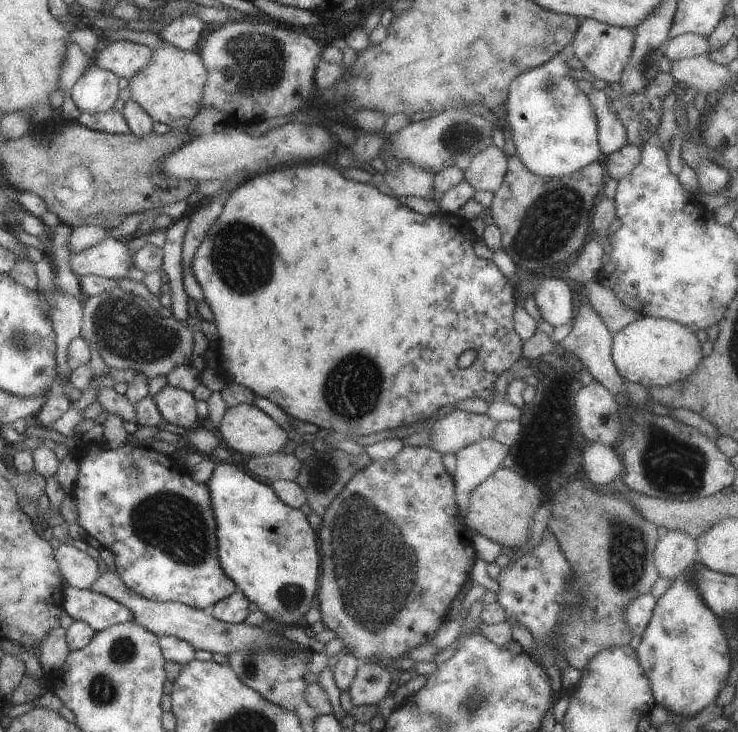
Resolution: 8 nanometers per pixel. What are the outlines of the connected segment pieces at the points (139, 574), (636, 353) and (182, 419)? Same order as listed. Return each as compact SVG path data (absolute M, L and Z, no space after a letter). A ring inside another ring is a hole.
M127 442L117 449L108 449L97 444L81 447L81 458L76 474L76 479L71 495L77 509L77 524L85 530L88 539L93 538L103 550L109 551L113 556L113 564L121 582L129 590L140 597L154 601L173 601L186 604L190 607L203 609L213 606L222 598L229 596L236 590L235 583L225 576L215 554L215 520L210 506L210 496L205 483L196 483L191 479L187 470L181 469L175 462L175 458L151 450L147 446L131 446Z
M641 315L612 333L610 357L620 377L629 383L651 387L681 382L701 364L701 349L695 333L671 319Z
M166 384L151 397L165 423L178 430L194 429L196 400L191 392Z

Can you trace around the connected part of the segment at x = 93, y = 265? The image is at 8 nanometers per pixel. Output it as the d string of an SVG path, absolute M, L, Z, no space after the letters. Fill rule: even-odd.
M115 237L104 238L101 242L78 253L69 253L71 272L77 277L97 275L108 279L125 278L127 269L133 265L126 242Z

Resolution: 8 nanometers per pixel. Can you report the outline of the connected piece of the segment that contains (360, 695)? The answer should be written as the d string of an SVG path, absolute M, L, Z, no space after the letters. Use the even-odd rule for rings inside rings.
M361 662L346 690L353 706L377 704L387 696L391 682L389 670L381 665Z

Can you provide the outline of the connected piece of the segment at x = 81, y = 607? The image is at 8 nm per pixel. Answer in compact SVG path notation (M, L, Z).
M69 585L63 590L62 607L73 621L87 623L95 633L109 625L132 620L129 610L115 600L89 589L76 589Z

